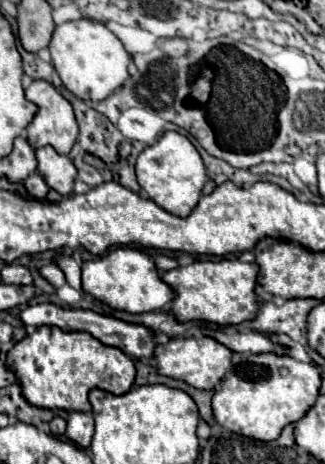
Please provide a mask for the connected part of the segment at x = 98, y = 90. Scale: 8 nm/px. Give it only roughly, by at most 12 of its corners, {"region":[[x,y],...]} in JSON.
{"region":[[100,22],[56,26],[62,84],[100,102],[130,78],[130,54]]}

